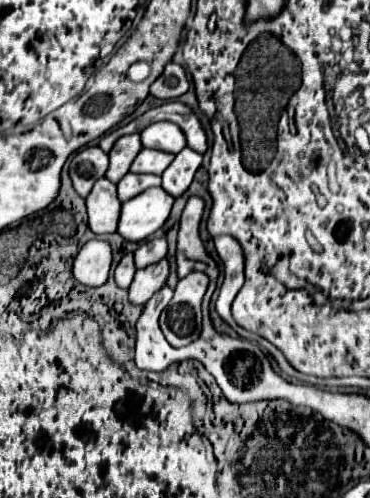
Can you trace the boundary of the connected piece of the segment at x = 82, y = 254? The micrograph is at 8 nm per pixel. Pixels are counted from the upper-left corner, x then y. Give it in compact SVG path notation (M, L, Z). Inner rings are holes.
M90 240L78 250L72 266L72 276L76 282L84 286L100 286L108 278L110 264L112 264L110 244L104 240Z

